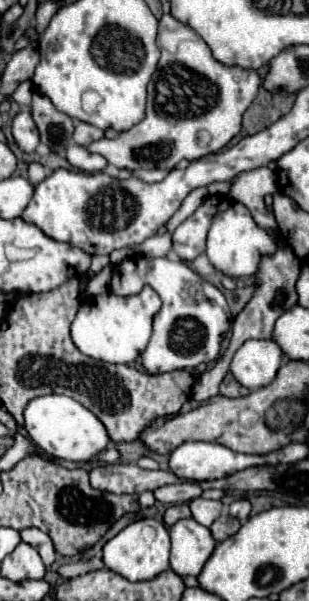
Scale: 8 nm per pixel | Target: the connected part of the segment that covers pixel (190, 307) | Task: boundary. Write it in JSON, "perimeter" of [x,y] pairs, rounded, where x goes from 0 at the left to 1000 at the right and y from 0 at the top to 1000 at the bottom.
{"perimeter":[[[427,429],[401,439],[375,439],[362,466],[362,486],[388,493],[447,489],[466,473],[485,473],[524,496],[524,516],[498,526],[492,562],[460,586],[460,609],[485,622],[531,622],[557,616],[615,616],[647,602],[693,602],[712,592],[718,556],[751,539],[751,522],[725,489],[680,469],[654,466],[589,433],[557,436],[544,429]]]}

